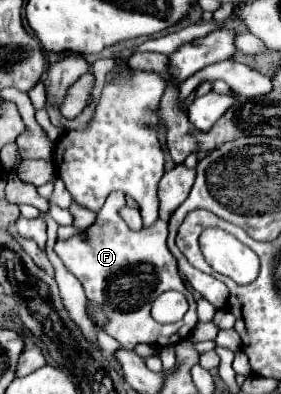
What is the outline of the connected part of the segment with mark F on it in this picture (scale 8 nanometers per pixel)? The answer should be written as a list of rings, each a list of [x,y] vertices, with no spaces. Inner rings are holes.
[[[119,191],[111,193],[97,215],[97,221],[83,235],[57,241],[55,253],[61,257],[67,271],[79,279],[87,299],[101,305],[109,315],[105,333],[117,339],[125,349],[133,349],[139,343],[159,347],[177,345],[187,339],[197,325],[197,303],[193,293],[187,295],[189,291],[177,271],[177,261],[167,249],[167,223],[159,219],[147,229],[133,231],[119,215],[121,207],[125,207],[125,195]],[[169,289],[181,291],[189,299],[189,311],[181,319],[181,325],[161,325],[151,317],[151,303],[161,291]]]

